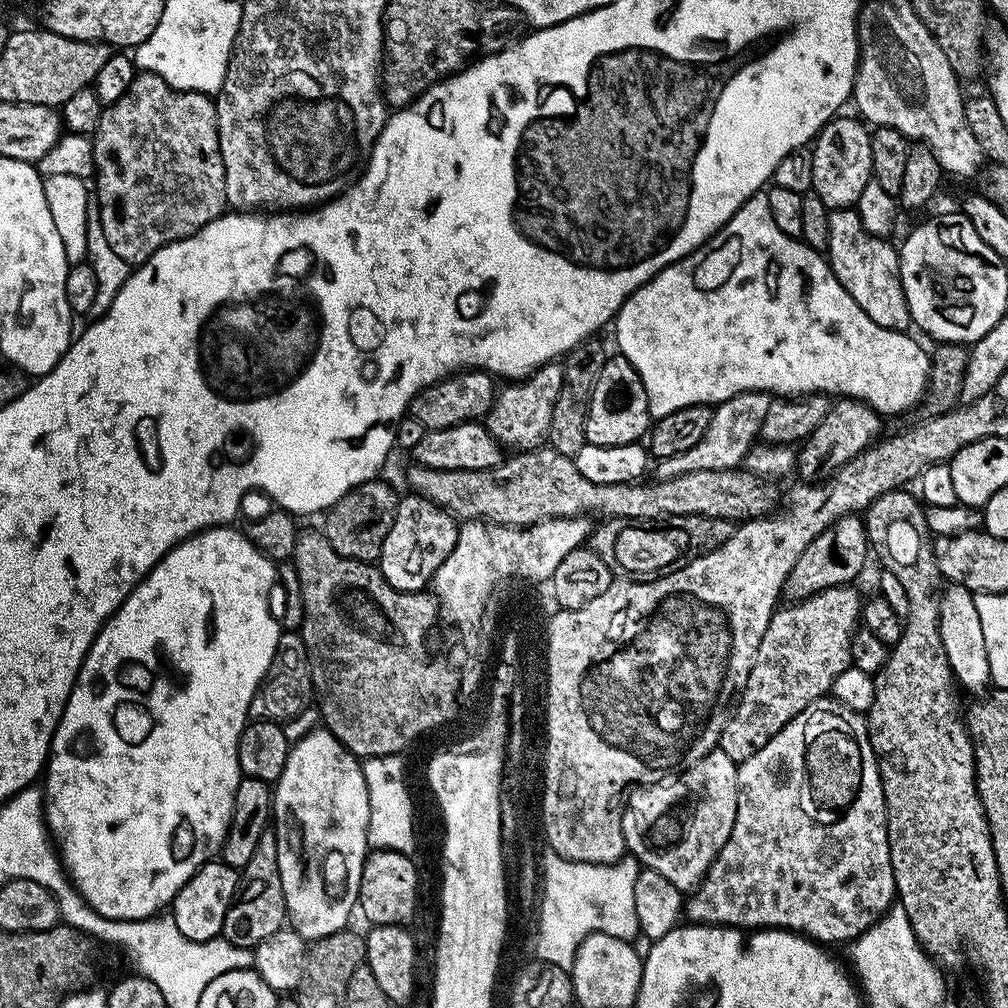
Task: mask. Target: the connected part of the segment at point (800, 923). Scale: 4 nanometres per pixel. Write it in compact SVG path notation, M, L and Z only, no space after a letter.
M825 698L814 701L810 706L806 706L806 710L802 710L802 714L798 714L789 722L782 730L778 730L778 734L774 734L774 738L770 738L770 742L766 742L766 746L762 746L762 750L758 750L758 754L754 754L754 758L746 758L746 762L742 762L736 769L736 797L738 798L738 806L736 807L736 817L734 818L734 830L730 830L730 838L726 838L726 846L722 846L722 850L712 860L710 870L705 874L702 883L694 889L686 900L686 916L693 924L719 924L729 928L739 928L741 930L767 930L770 928L779 928L789 932L799 932L808 937L809 940L815 940L824 946L833 946L832 944L840 944L851 942L860 936L870 926L874 926L889 908L893 907L894 901L897 899L896 883L894 882L894 870L890 866L890 842L888 841L888 819L886 818L886 806L884 805L884 795L882 794L882 782L878 774L878 766L874 758L874 750L870 746L870 738L868 737L868 722L861 713L850 710L846 706L839 704L837 700Z

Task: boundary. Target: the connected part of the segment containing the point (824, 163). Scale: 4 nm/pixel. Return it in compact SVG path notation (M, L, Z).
M837 114L820 129L810 151L814 162L812 191L828 209L851 208L862 198L862 190L872 178L869 125L855 115Z

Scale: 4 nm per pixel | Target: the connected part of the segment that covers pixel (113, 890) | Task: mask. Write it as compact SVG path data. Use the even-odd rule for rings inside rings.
M221 526L219 528L207 528L204 532L198 532L191 536L189 540L183 540L176 548L171 548L164 557L157 562L148 573L144 575L144 579L137 584L113 616L102 626L100 633L96 635L96 640L90 646L90 650L84 659L84 665L80 668L78 678L72 687L70 698L66 702L66 710L62 714L62 718L56 727L56 733L52 735L52 750L48 754L48 763L46 771L42 776L42 791L44 793L44 822L48 826L48 831L55 843L58 845L60 859L67 872L72 885L80 891L80 897L85 900L98 914L102 914L108 920L145 920L148 916L155 916L161 910L167 909L172 903L172 899L178 894L181 886L194 875L197 870L207 864L219 853L220 846L223 844L228 827L230 826L230 818L234 810L234 794L238 790L238 782L242 779L240 771L240 763L238 762L238 742L245 724L249 723L248 707L252 704L252 699L257 699L258 693L264 683L264 677L268 674L268 667L274 658L274 650L278 646L278 638L282 631L282 625L272 617L272 604L268 599L272 596L272 583L276 580L277 565L273 561L267 560L260 553L243 531L236 526Z

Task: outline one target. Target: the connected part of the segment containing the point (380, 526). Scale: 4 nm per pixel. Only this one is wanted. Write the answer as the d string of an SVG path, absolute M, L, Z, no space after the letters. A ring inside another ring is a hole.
M384 478L367 480L354 486L338 502L323 513L324 537L342 554L351 560L367 560L376 562L380 559L382 542L386 542L386 534L390 534L390 526L394 526L394 514L398 514L401 493L395 492Z

